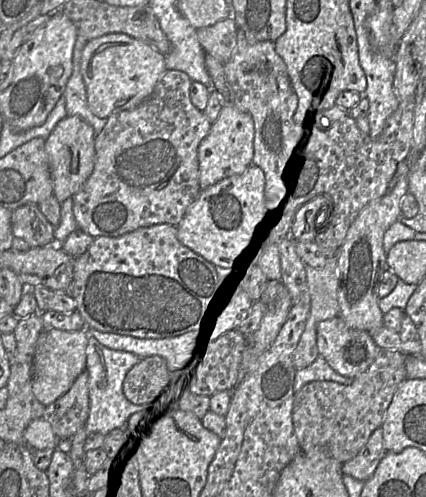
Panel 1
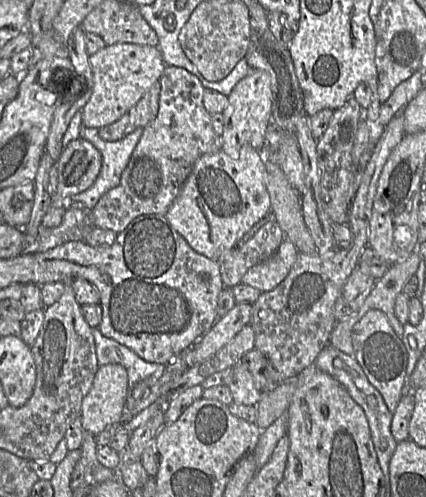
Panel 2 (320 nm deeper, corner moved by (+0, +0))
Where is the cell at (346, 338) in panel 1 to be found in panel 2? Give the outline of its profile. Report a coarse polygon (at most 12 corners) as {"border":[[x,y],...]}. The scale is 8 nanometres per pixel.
{"border":[[381,310],[352,329],[353,357],[392,413],[408,354]]}

